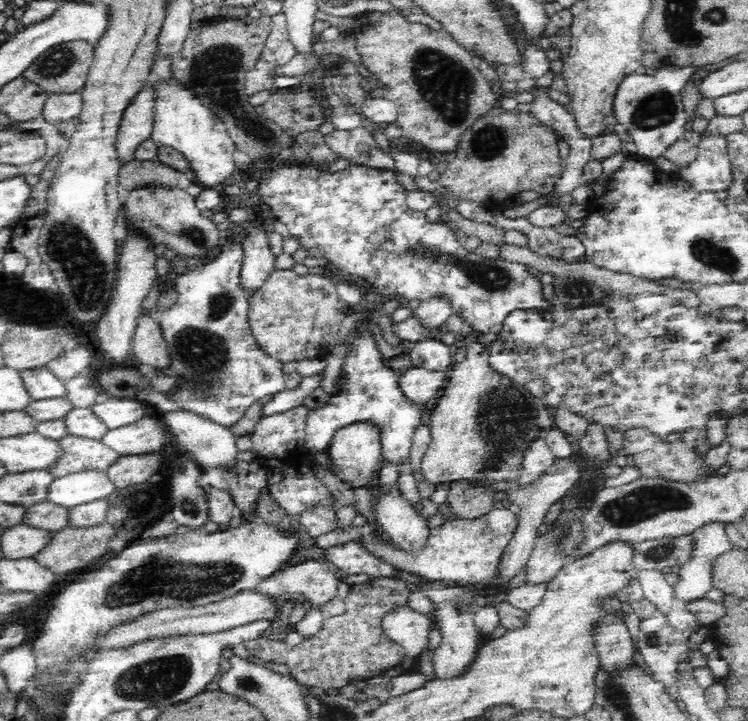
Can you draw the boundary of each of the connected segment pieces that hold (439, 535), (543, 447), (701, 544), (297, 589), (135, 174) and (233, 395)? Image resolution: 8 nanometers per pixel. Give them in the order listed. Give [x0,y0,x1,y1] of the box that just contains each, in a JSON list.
[[355,503,518,585],[515,437,557,490],[673,522,732,607],[256,557,342,605],[117,159,194,190],[159,237,287,429]]

